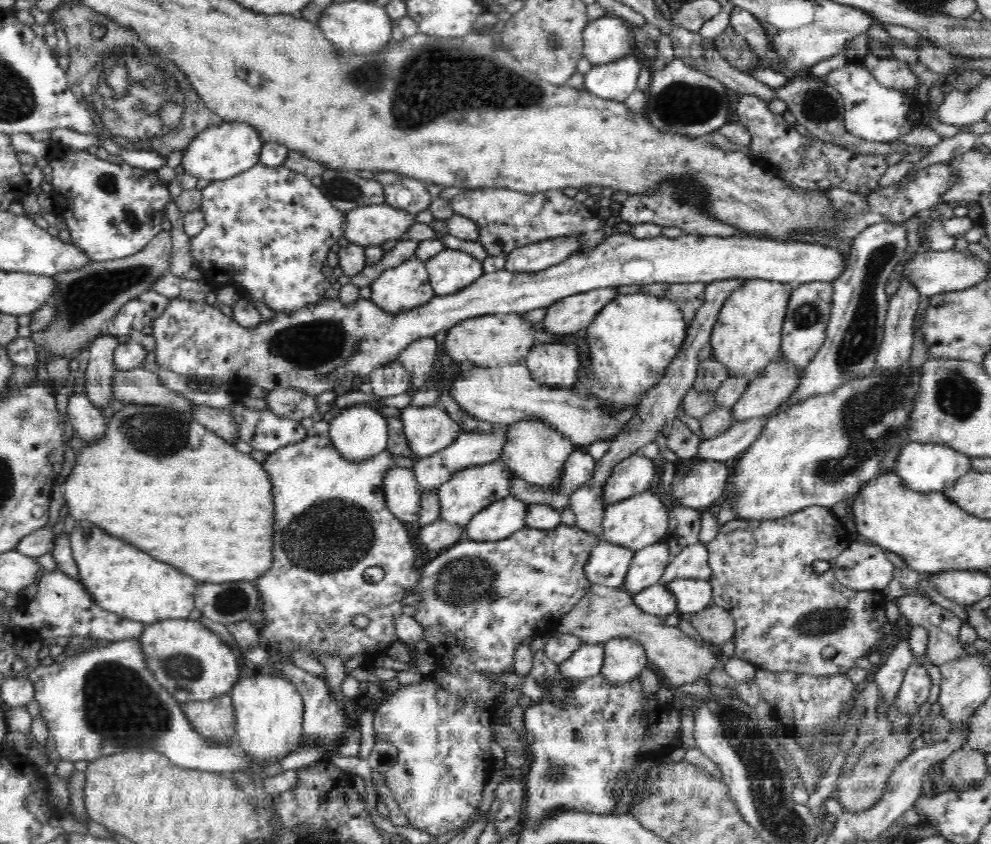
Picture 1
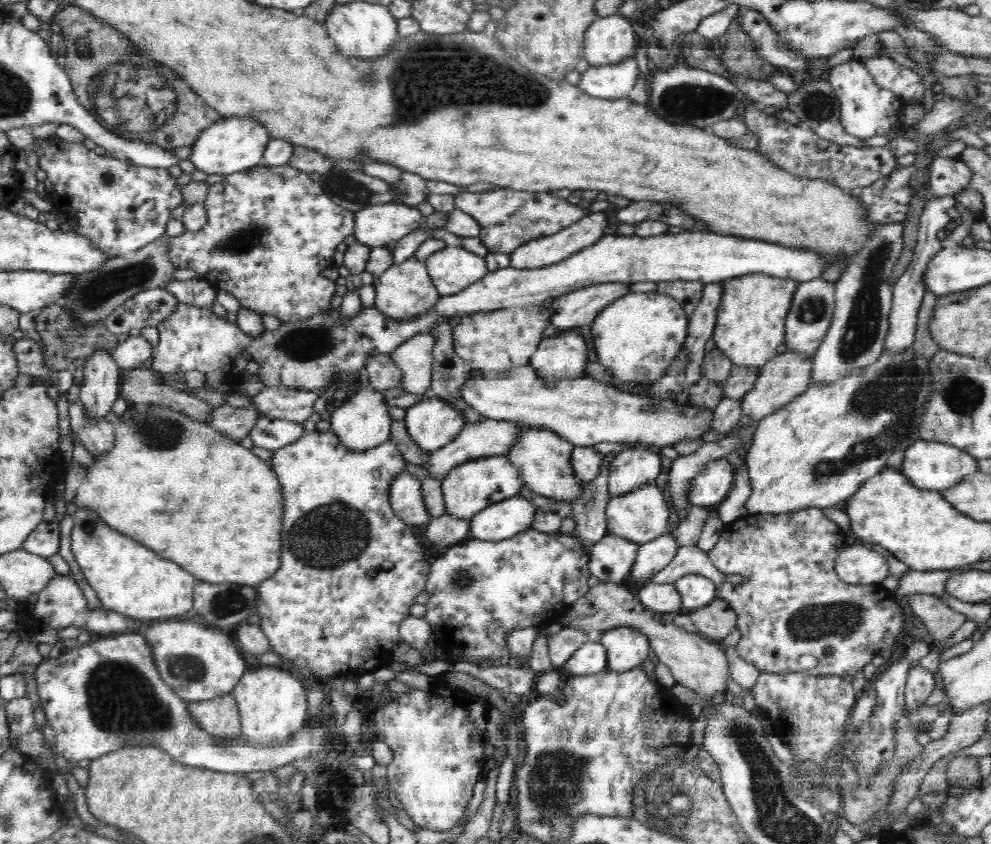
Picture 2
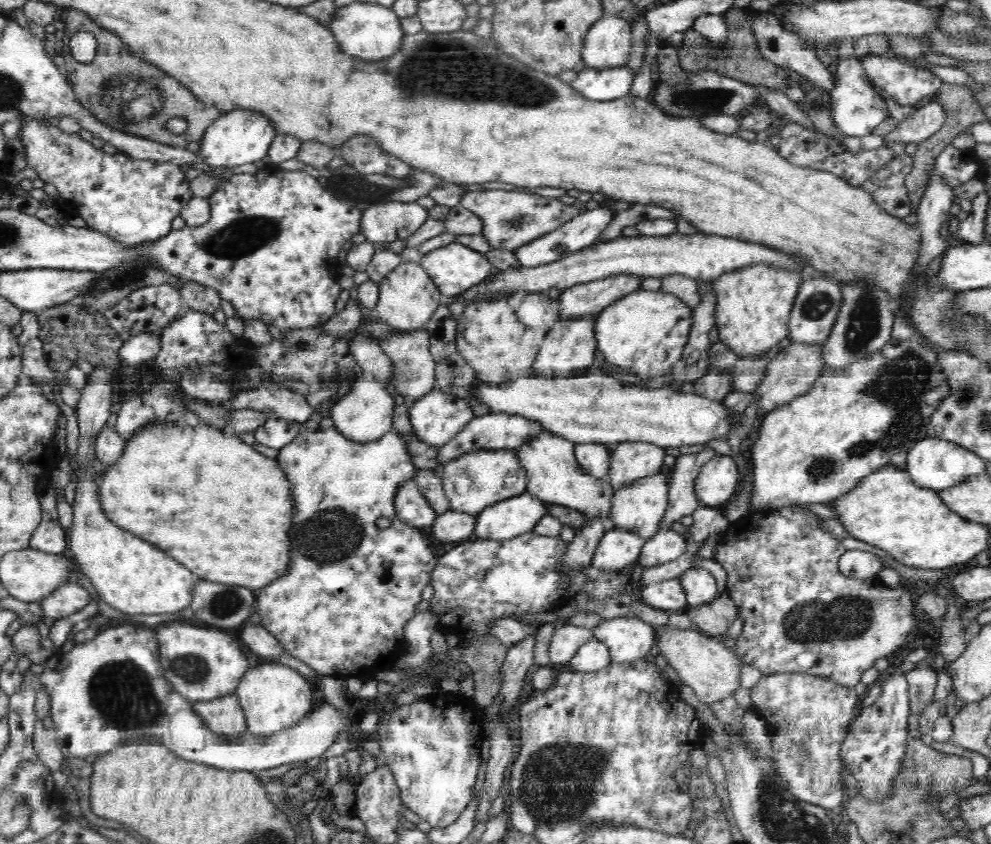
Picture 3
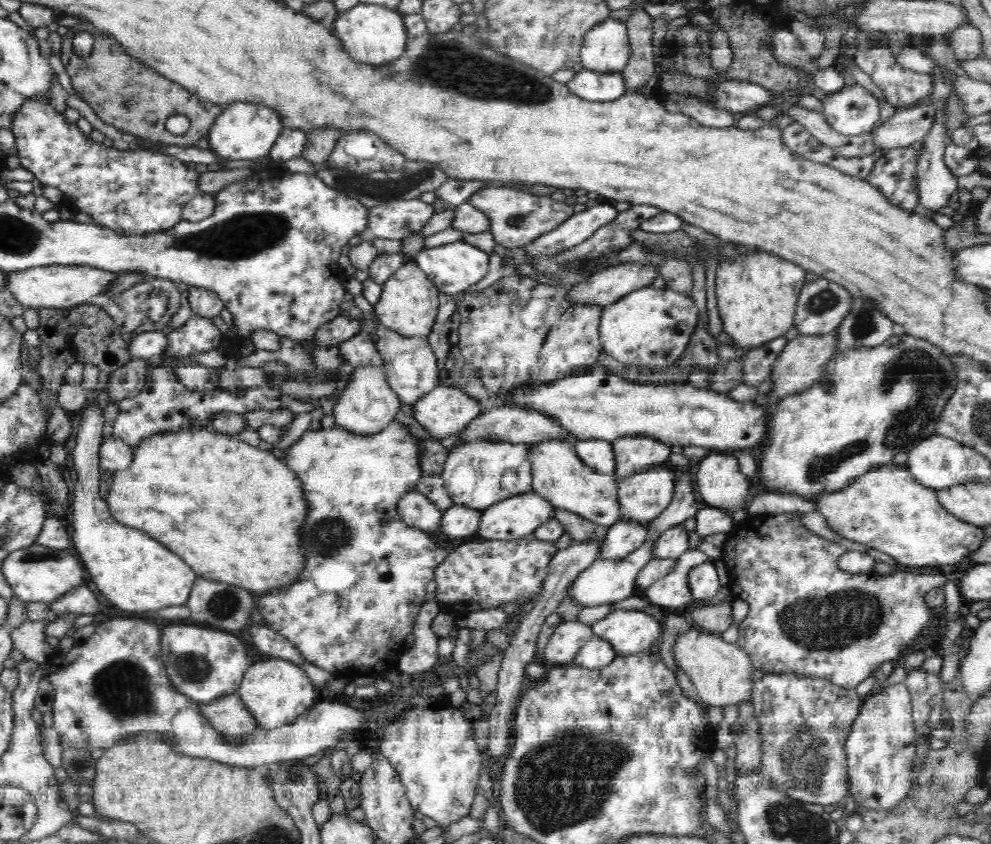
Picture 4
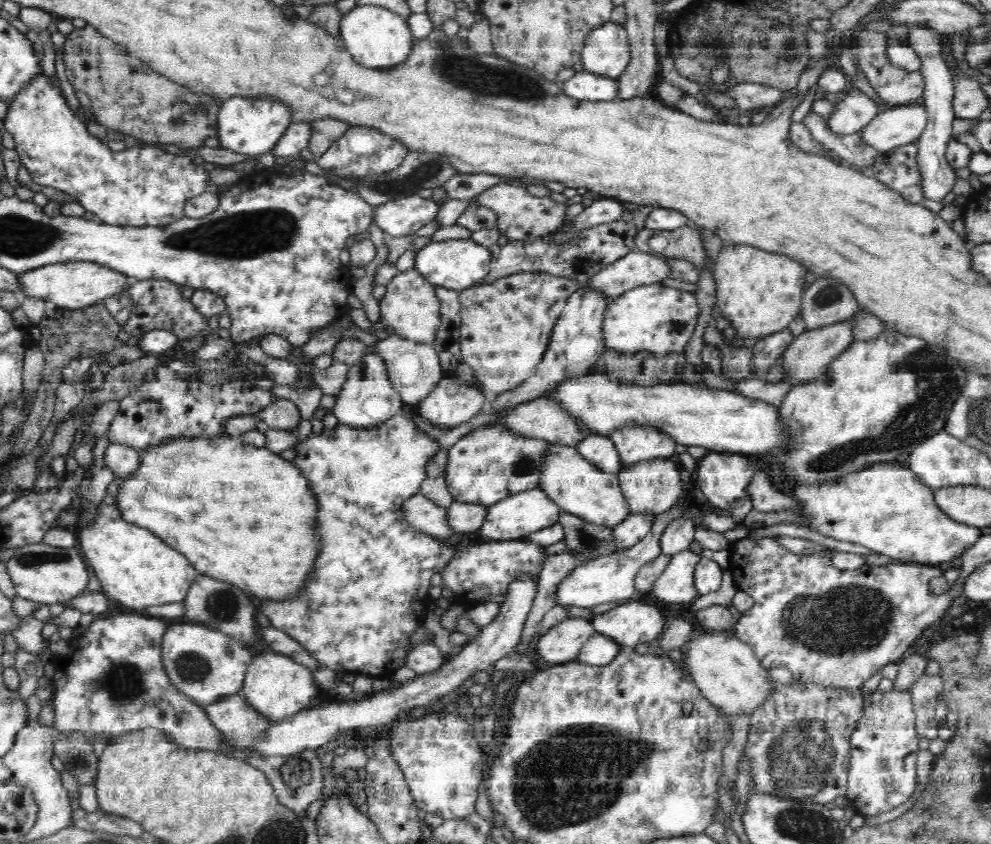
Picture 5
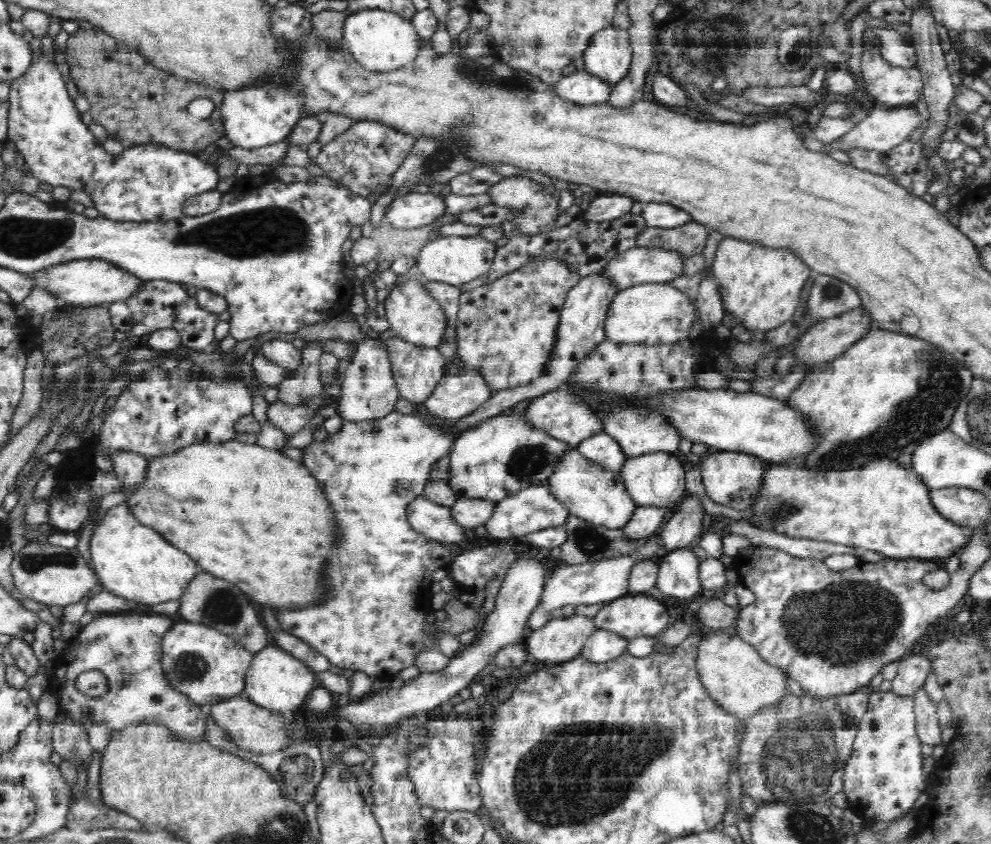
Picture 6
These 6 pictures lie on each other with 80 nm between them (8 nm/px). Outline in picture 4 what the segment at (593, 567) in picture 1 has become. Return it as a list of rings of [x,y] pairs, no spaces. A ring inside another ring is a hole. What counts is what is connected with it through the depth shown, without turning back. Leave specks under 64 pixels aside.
[[[637,520],[618,521],[608,528],[605,539],[601,542],[599,558],[618,560],[632,554],[646,542],[648,527]]]

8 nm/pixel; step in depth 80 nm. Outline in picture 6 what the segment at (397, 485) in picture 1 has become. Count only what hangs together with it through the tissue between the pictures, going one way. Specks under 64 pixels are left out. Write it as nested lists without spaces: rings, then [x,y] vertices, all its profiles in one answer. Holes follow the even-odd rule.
[[[418,496],[408,504],[407,519],[417,533],[442,544],[458,543],[470,534],[452,518],[449,507],[424,496]]]

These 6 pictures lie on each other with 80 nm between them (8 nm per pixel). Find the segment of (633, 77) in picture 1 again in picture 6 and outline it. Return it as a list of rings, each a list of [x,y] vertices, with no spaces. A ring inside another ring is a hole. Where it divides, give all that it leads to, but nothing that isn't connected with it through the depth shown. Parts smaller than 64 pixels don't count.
[[[586,70],[576,71],[568,76],[562,75],[550,88],[565,101],[584,106],[607,103],[613,90],[612,84]]]

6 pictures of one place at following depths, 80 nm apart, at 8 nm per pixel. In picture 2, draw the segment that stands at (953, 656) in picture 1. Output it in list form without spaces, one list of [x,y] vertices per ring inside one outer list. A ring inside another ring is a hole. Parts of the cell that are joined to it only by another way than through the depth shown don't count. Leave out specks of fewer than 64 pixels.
[[[915,594],[907,597],[910,612],[926,626],[926,630],[931,634],[931,646],[950,638],[967,620],[964,614],[952,610],[937,596]]]

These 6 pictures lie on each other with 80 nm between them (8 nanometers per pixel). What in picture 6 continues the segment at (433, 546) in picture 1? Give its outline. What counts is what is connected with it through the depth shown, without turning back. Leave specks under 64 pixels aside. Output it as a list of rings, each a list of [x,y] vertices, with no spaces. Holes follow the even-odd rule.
[[[481,497],[460,498],[449,509],[452,518],[469,532],[479,532],[493,513],[496,502]]]

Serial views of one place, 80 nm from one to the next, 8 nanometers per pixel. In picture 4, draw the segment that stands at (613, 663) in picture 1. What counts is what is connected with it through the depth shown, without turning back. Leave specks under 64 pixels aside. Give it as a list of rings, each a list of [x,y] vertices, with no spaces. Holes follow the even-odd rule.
[[[614,610],[592,624],[593,636],[603,638],[615,648],[616,657],[653,649],[663,626],[642,611]]]

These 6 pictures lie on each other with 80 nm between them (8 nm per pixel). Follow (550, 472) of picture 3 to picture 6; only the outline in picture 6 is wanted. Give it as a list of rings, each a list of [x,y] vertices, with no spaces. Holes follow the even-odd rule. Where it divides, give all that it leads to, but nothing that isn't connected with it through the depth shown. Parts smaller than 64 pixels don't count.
[[[577,449],[563,454],[562,460],[556,465],[555,472],[547,478],[547,485],[550,486],[551,493],[565,504],[572,515],[611,529],[626,526],[637,509],[619,471],[606,470],[578,453]]]

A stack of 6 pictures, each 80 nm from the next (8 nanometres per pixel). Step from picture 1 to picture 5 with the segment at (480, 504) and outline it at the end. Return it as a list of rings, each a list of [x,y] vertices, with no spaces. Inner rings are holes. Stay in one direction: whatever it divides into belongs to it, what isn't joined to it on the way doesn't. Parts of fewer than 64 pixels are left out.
[[[482,426],[458,440],[448,452],[445,479],[456,502],[493,505],[532,487],[539,486],[546,462],[546,454],[555,448],[547,439],[516,436],[512,429]]]

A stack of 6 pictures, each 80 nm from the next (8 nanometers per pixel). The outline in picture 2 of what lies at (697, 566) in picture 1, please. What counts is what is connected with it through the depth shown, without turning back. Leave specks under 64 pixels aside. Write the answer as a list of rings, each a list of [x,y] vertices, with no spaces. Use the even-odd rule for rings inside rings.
[[[696,544],[679,548],[670,564],[660,572],[656,572],[651,582],[673,583],[686,574],[701,574],[714,582],[716,586],[729,579],[712,564],[708,553]]]

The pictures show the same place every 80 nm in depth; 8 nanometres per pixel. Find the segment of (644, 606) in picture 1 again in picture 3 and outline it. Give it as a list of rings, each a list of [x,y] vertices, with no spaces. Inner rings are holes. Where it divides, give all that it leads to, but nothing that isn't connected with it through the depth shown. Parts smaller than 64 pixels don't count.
[[[679,578],[664,579],[664,582],[643,585],[642,602],[646,606],[669,613],[687,609],[687,594]]]

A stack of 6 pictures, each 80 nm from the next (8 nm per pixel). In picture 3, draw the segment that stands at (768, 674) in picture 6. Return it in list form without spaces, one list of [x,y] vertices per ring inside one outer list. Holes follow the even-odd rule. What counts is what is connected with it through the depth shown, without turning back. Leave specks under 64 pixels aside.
[[[666,627],[656,634],[660,653],[666,659],[671,674],[679,684],[694,689],[700,702],[710,705],[734,694],[740,688],[740,670],[744,664],[743,658],[736,650],[730,650],[718,642],[718,637],[702,636],[702,632],[692,629],[682,630]]]

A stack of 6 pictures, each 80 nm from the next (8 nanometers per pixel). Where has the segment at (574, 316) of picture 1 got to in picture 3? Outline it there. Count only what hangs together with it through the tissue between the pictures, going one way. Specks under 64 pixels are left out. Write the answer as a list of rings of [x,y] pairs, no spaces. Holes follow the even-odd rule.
[[[631,273],[612,274],[566,288],[559,297],[563,304],[559,320],[588,314],[598,316],[603,309],[620,298],[640,289],[640,284],[645,278],[646,275]]]

